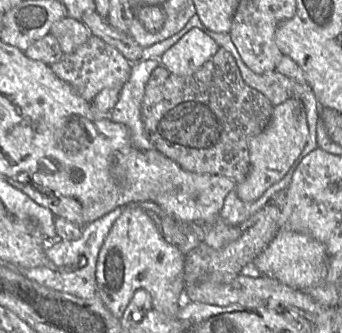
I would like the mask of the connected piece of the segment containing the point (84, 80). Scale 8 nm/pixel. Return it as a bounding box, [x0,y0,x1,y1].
[49,36,132,103]

